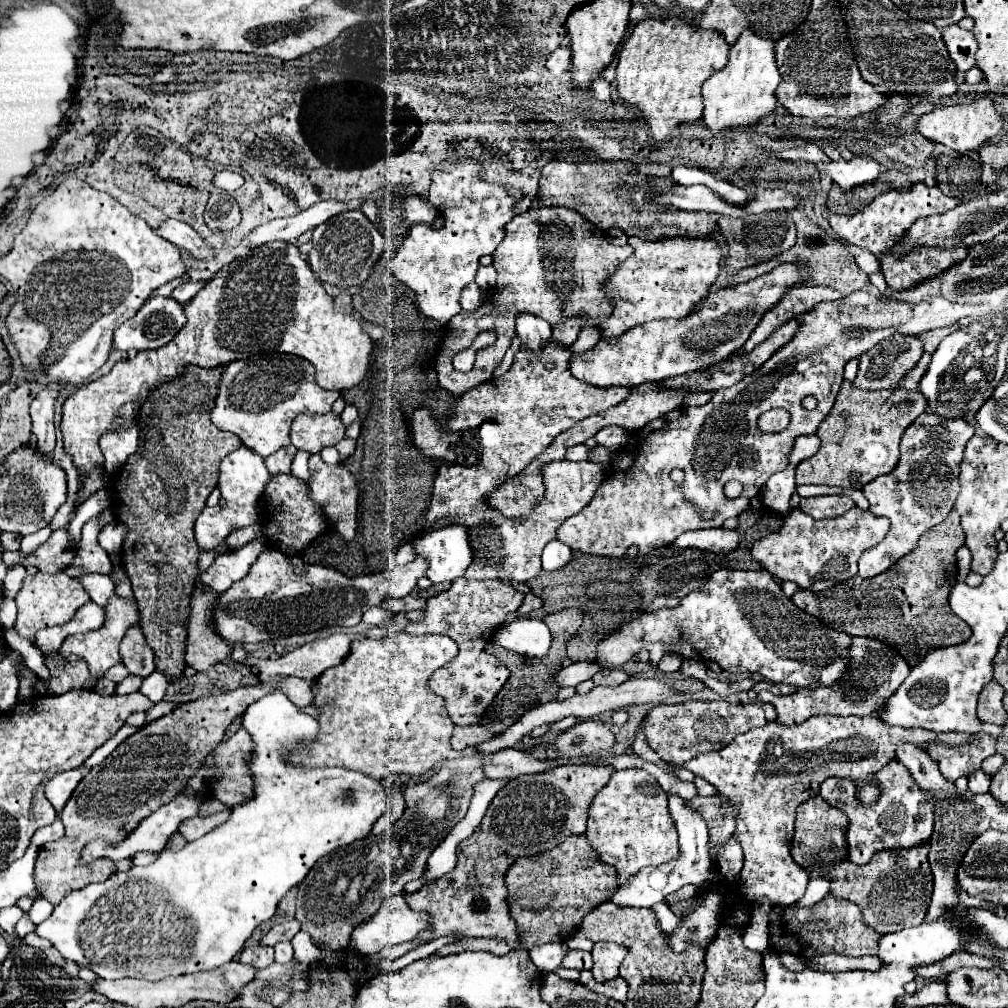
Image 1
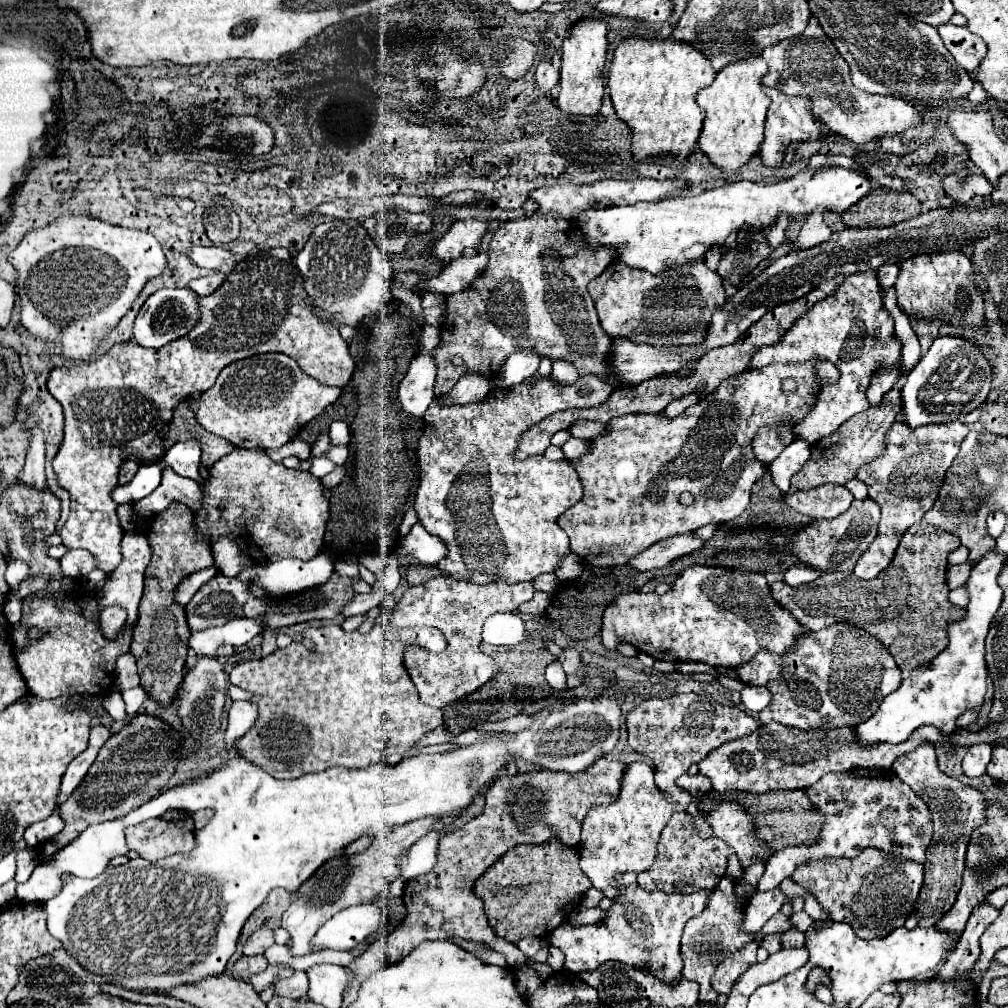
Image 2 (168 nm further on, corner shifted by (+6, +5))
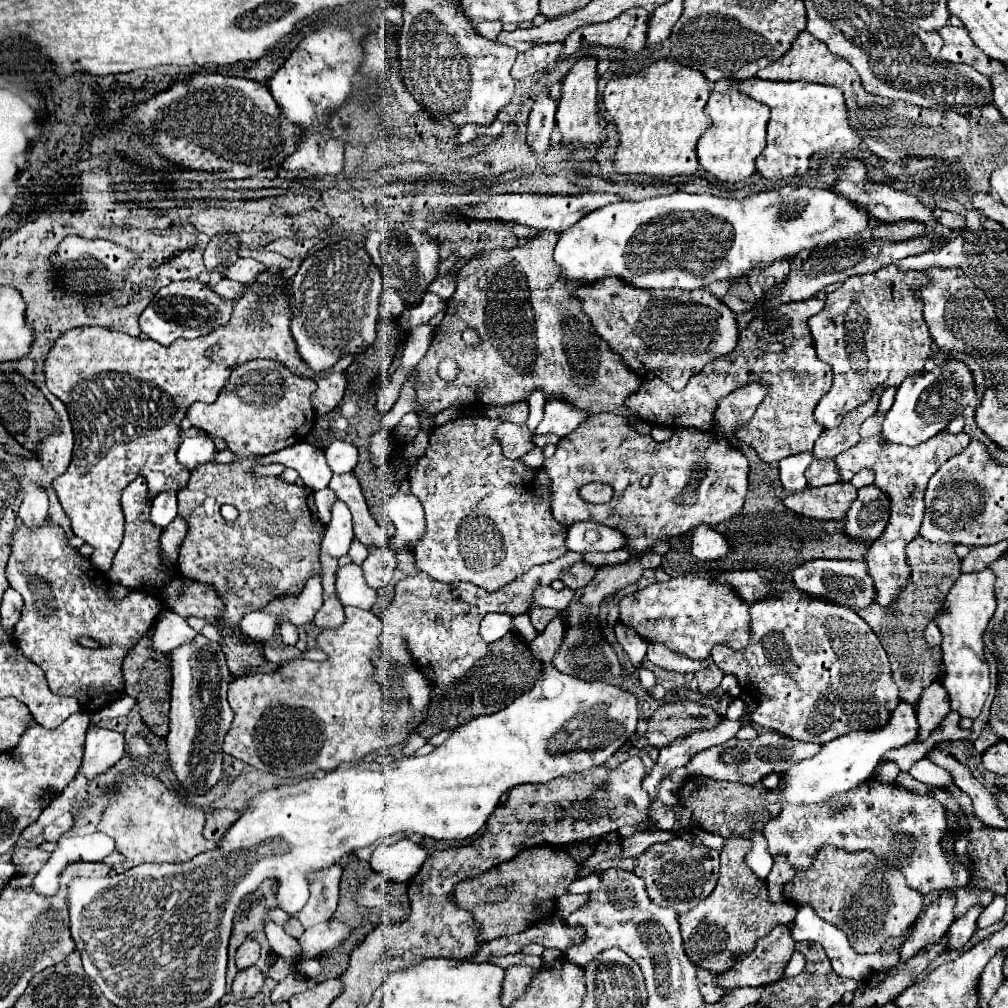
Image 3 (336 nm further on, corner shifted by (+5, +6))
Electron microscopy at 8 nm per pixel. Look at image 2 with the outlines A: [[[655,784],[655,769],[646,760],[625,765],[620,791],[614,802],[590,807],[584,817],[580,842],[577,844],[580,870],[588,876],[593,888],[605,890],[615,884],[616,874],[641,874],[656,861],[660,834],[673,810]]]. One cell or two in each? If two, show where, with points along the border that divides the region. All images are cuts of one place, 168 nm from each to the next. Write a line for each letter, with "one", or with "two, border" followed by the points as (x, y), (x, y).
A: one

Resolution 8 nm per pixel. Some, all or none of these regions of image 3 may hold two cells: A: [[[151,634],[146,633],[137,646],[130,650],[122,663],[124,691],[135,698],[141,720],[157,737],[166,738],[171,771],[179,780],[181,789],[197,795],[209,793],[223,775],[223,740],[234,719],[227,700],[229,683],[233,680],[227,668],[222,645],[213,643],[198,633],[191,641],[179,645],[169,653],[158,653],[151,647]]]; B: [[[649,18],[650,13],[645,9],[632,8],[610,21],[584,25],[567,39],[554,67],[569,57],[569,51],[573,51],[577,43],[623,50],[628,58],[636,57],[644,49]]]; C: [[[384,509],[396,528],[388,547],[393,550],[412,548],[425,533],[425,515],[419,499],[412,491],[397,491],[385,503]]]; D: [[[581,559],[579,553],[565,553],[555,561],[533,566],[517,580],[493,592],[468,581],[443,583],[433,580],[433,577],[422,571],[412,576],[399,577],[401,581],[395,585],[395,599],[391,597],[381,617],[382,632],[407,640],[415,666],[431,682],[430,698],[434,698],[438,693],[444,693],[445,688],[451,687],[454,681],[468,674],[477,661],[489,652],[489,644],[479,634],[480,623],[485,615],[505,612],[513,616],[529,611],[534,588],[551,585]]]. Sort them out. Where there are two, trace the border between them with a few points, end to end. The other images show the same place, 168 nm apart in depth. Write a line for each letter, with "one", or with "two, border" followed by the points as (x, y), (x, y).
A: two, border (167, 654), (171, 680), (169, 712), (167, 714), (169, 718), (167, 737)
B: one
C: one
D: one

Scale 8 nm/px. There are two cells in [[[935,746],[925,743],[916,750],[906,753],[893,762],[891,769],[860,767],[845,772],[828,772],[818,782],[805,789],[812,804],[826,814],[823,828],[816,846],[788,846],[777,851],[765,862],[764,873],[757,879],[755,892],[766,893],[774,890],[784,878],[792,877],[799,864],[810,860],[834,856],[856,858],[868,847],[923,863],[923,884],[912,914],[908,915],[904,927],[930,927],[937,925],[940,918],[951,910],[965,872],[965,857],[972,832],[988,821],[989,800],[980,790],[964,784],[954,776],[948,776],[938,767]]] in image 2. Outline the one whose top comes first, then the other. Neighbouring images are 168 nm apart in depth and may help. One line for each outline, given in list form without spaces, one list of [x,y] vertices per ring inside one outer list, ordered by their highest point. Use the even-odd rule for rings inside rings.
[[[925,743],[896,758],[891,766],[897,778],[928,804],[932,815],[932,839],[925,852],[923,884],[912,914],[904,922],[904,927],[909,929],[937,925],[940,918],[951,910],[962,886],[966,851],[972,832],[988,821],[989,800],[986,796],[962,780],[941,772],[936,756],[935,746]]]
[[[860,767],[845,772],[828,772],[805,789],[812,804],[826,814],[816,846],[788,846],[765,862],[764,873],[757,879],[755,892],[774,890],[784,878],[792,877],[799,864],[834,856],[856,858],[868,847],[923,863],[932,839],[932,815],[928,804],[901,782],[892,769]]]

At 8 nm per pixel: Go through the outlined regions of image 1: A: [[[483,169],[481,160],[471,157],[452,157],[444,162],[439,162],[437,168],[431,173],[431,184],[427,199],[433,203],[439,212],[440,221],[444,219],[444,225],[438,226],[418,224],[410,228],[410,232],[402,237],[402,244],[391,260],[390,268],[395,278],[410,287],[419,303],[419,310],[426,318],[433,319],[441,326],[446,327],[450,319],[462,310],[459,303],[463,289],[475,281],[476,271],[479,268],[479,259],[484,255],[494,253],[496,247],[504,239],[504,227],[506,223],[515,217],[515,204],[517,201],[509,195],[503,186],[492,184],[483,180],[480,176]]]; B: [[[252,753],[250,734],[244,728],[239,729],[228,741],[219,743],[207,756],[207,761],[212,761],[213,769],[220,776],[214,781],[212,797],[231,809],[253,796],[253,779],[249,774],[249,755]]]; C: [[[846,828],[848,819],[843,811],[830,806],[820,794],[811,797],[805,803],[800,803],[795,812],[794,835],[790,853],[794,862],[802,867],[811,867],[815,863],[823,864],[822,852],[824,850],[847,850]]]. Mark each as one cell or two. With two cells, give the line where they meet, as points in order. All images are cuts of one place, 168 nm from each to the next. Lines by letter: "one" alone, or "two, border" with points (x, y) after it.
A: one
B: one
C: one

